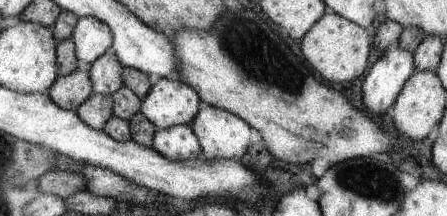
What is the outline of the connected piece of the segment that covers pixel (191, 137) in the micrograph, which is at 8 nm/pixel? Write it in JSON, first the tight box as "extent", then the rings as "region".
{"extent":[152,125,203,161],"region":[[[190,125],[156,129],[152,148],[158,151],[158,154],[174,161],[192,159],[192,156],[198,156],[203,151],[201,141]]]}

